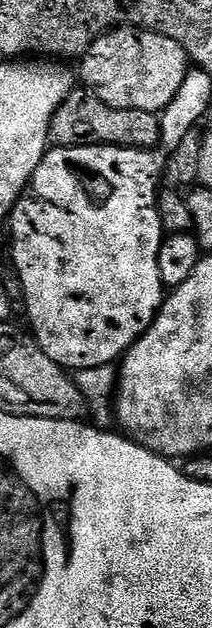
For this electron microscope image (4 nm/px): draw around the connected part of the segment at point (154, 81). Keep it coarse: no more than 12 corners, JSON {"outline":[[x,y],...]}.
{"outline":[[114,27],[79,81],[116,109],[160,114],[189,57],[167,35]]}

